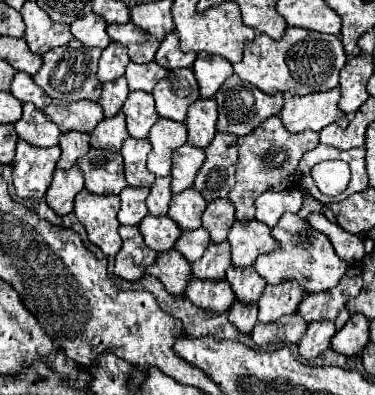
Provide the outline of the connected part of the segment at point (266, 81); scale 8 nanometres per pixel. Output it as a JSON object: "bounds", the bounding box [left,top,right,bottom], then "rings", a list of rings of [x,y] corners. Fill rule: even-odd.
{"bounds":[233,27,345,95],"rings":[[[287,27],[285,35],[275,41],[267,35],[255,35],[253,41],[245,43],[243,49],[243,59],[239,63],[233,65],[235,73],[249,81],[251,85],[255,85],[257,89],[265,91],[265,93],[273,93],[273,91],[289,91],[293,95],[309,95],[309,93],[319,93],[319,91],[329,91],[333,87],[339,85],[339,71],[341,67],[345,67],[345,49],[343,43],[337,35],[325,35],[325,33],[317,33],[317,31],[309,31],[309,29],[301,29],[301,27]]]}

